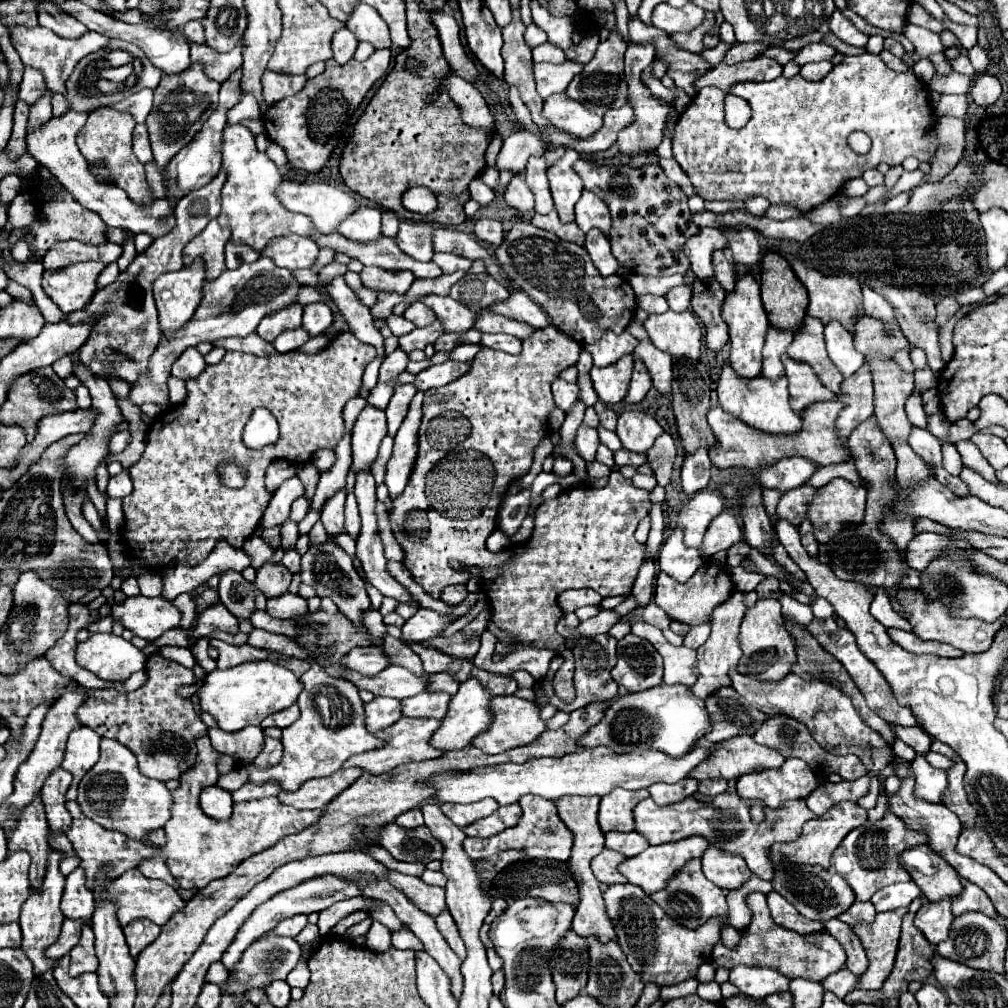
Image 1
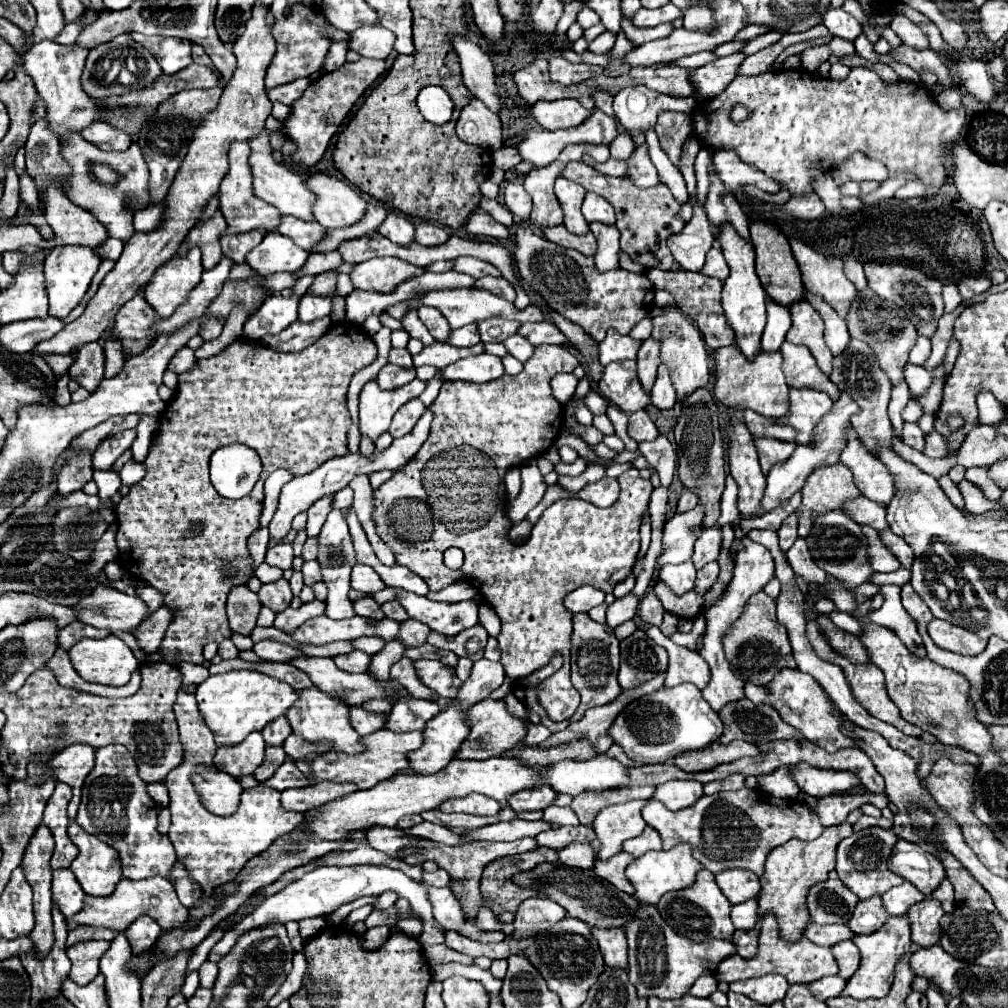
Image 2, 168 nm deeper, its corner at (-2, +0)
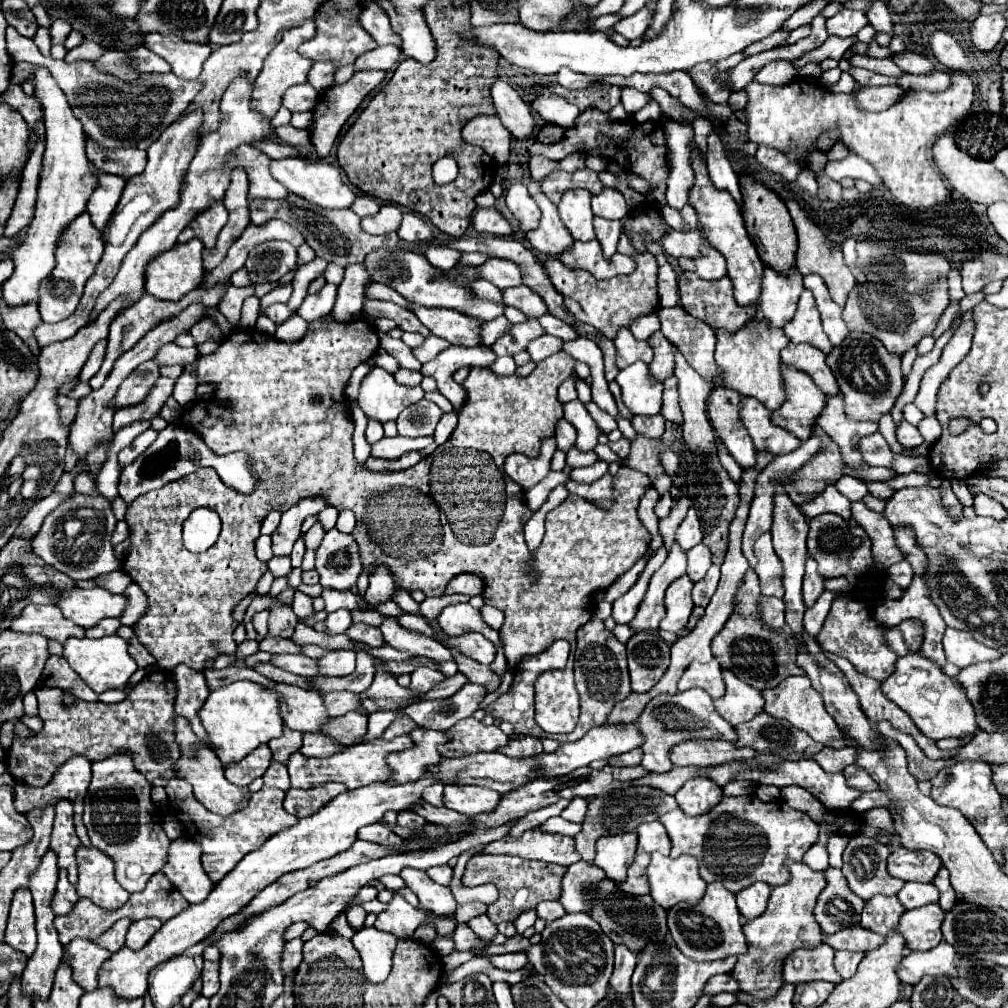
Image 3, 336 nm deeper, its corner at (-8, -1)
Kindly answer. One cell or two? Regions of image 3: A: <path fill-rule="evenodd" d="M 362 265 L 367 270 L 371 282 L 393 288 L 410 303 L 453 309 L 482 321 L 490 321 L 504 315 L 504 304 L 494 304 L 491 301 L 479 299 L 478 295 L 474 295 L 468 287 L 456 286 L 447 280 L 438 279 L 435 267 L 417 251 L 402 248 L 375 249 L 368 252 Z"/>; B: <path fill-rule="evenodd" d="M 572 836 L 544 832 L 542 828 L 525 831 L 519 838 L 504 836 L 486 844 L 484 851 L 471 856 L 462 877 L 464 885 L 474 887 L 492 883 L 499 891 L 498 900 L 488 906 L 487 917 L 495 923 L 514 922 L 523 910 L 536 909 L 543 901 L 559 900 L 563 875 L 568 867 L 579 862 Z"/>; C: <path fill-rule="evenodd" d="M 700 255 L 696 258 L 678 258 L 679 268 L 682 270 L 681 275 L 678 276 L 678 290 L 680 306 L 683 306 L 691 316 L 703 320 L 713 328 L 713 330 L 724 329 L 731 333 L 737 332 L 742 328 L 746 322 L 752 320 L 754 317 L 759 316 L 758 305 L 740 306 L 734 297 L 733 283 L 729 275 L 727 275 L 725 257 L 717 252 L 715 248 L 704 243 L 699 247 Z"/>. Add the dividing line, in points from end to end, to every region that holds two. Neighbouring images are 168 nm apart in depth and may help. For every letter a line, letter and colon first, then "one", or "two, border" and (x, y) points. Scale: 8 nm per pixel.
A: one
B: two, border (482, 852), (539, 859), (567, 867)
C: two, border (682, 271), (693, 271), (707, 280), (717, 279), (726, 275)

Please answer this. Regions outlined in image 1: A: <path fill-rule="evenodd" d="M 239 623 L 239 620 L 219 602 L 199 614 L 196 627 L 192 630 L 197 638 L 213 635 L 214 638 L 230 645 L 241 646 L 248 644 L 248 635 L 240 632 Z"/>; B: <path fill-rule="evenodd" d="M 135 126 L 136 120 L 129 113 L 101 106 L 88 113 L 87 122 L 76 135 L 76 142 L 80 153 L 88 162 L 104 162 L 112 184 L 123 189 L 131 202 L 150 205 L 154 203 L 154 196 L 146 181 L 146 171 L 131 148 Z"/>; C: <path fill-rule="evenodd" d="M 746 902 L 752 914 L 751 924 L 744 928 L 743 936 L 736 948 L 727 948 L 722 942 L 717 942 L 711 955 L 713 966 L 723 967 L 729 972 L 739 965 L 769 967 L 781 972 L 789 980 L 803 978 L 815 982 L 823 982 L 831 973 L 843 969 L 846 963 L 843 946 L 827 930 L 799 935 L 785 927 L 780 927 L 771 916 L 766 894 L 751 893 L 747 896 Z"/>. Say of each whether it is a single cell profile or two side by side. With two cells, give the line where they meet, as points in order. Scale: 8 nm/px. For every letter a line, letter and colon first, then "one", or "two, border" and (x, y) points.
A: two, border (239, 632), (228, 633), (217, 630), (213, 634)
B: one
C: one

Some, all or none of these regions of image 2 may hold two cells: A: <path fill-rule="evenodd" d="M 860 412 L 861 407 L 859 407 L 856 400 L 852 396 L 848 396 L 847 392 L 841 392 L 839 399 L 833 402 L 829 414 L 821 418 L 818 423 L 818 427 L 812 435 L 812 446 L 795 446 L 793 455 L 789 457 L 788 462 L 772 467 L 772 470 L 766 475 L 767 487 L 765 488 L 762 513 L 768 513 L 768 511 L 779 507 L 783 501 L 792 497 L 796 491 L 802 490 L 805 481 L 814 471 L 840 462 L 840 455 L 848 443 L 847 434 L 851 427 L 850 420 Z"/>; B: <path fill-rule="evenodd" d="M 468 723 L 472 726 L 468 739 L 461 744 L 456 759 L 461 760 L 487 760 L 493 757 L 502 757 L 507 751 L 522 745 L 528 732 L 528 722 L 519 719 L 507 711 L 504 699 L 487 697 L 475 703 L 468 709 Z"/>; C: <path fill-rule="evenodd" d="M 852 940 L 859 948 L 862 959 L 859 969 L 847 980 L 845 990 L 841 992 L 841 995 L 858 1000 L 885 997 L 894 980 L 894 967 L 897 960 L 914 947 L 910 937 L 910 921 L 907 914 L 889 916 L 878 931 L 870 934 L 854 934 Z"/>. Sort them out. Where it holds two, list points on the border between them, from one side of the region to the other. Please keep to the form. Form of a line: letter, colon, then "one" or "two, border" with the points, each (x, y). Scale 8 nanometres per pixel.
A: one
B: one
C: one

